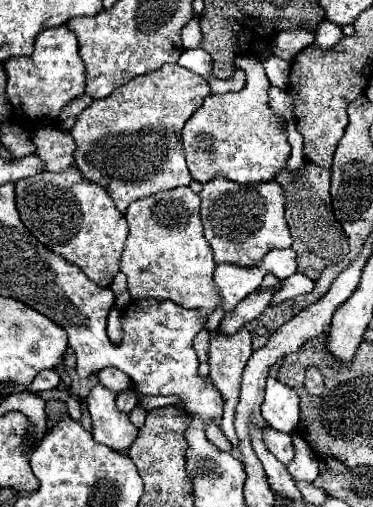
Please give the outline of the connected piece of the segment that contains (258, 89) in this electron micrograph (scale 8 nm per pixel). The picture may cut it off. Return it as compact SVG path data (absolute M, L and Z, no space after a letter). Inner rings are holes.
M238 56L236 64L246 72L246 86L240 92L206 96L182 130L186 164L198 182L220 176L238 184L272 182L290 156L284 120L268 106L270 82L262 62L254 56Z

